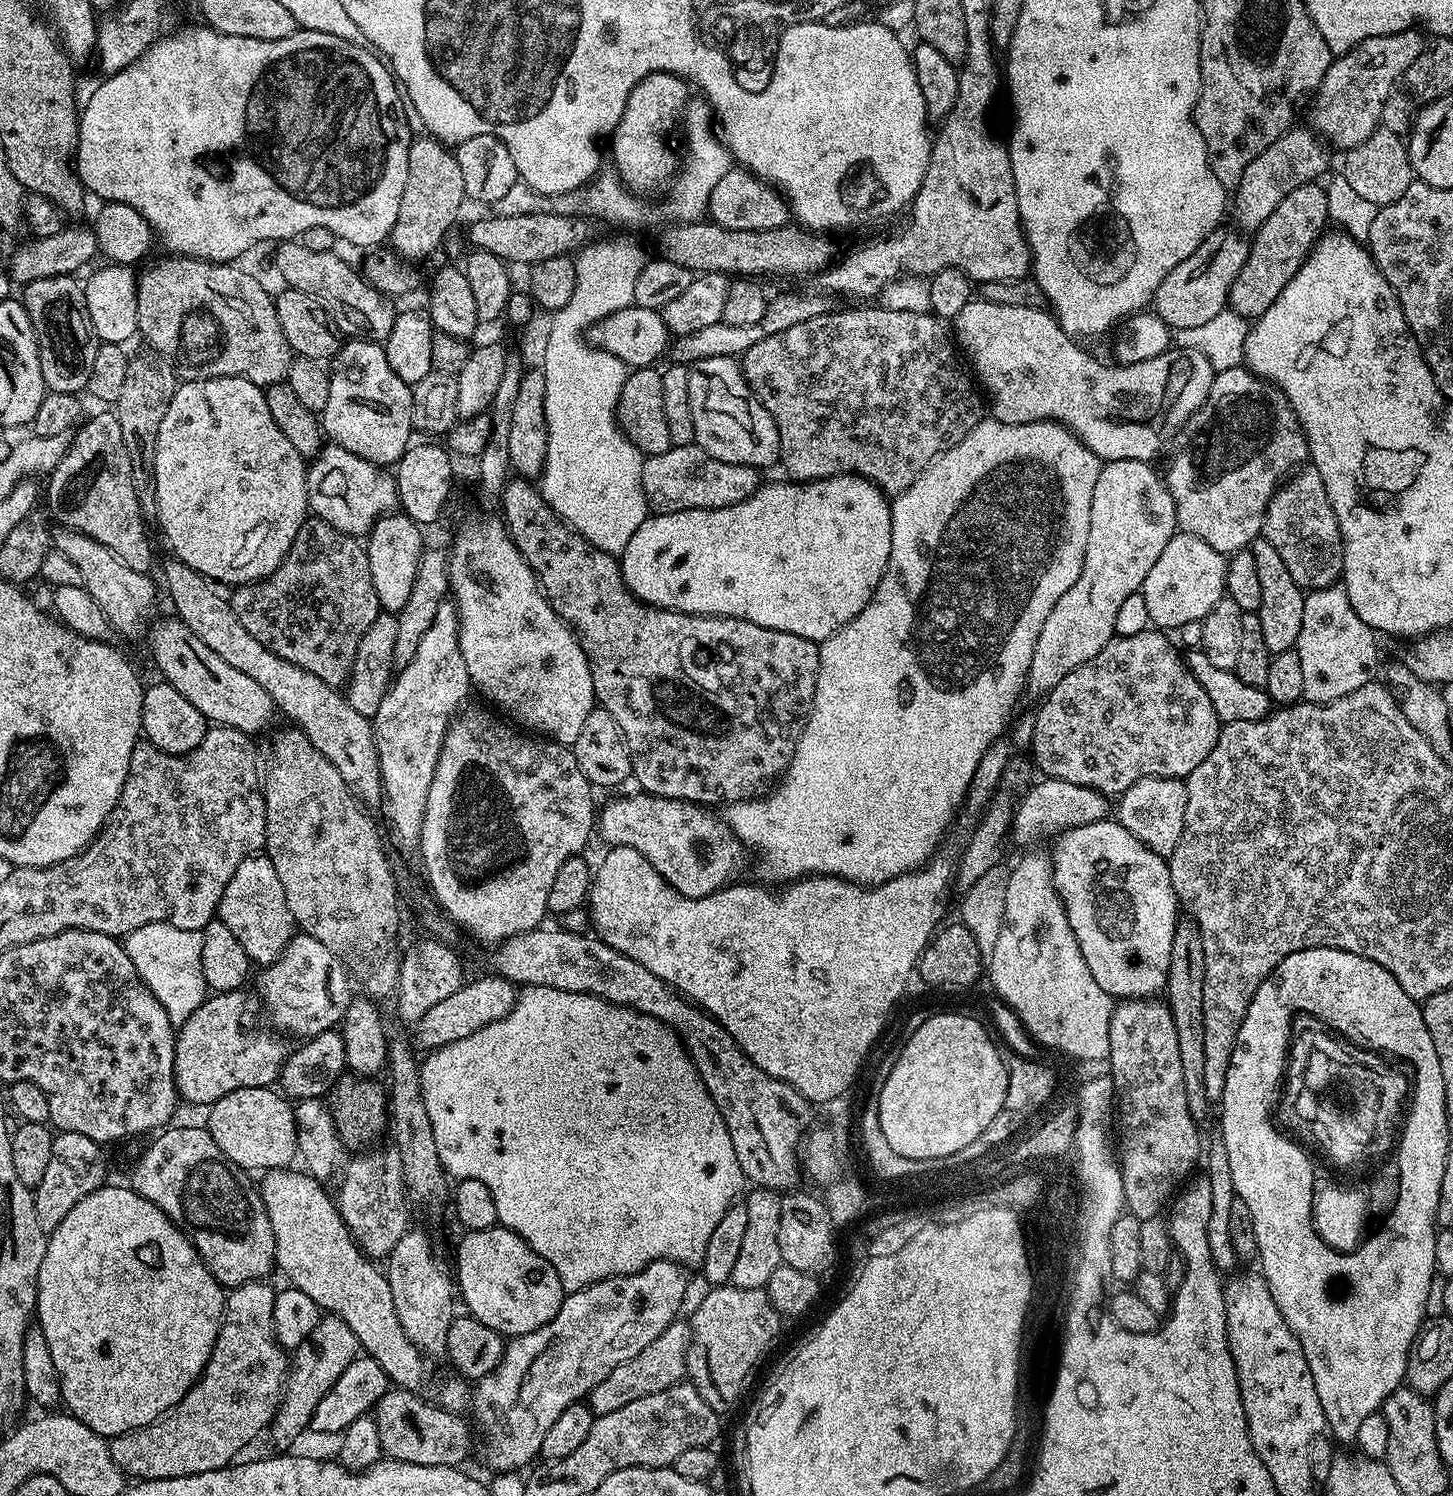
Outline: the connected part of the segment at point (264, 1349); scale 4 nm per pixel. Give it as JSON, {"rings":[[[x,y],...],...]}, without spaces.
{"rings":[[[252,1280],[231,1289],[224,1301],[224,1321],[220,1324],[214,1350],[204,1372],[192,1389],[160,1419],[144,1428],[131,1428],[108,1440],[110,1458],[124,1471],[125,1477],[141,1480],[165,1480],[194,1474],[206,1474],[227,1468],[260,1431],[267,1429],[280,1407],[284,1382],[290,1371],[290,1356],[274,1334],[274,1300],[277,1289],[264,1280]]]}

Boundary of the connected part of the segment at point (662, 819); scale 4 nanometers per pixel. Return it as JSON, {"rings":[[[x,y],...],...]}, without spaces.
{"rings":[[[620,796],[617,800],[612,800],[598,812],[598,836],[605,840],[605,845],[613,848],[630,847],[638,850],[682,894],[691,900],[700,900],[704,896],[709,896],[722,888],[727,888],[729,884],[737,879],[736,876],[744,868],[744,855],[746,849],[744,843],[734,834],[734,830],[728,825],[727,819],[715,816],[715,811],[705,810],[701,805],[690,804],[686,800],[671,800],[661,796]]]}

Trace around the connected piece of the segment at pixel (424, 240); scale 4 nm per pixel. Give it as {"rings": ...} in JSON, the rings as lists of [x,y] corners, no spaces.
{"rings":[[[427,134],[417,135],[408,147],[406,190],[402,190],[402,206],[392,227],[391,251],[402,260],[421,262],[435,248],[443,245],[449,232],[457,227],[460,207],[466,204],[462,169],[455,151],[443,140]]]}

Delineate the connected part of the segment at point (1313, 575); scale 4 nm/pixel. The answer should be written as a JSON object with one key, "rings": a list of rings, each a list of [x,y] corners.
{"rings":[[[1301,467],[1277,487],[1264,515],[1262,536],[1270,542],[1270,546],[1274,546],[1274,550],[1278,550],[1282,562],[1286,562],[1286,570],[1290,570],[1290,578],[1294,578],[1300,588],[1326,588],[1341,579],[1344,543],[1326,486],[1322,486],[1322,474],[1318,474],[1316,468]]]}

